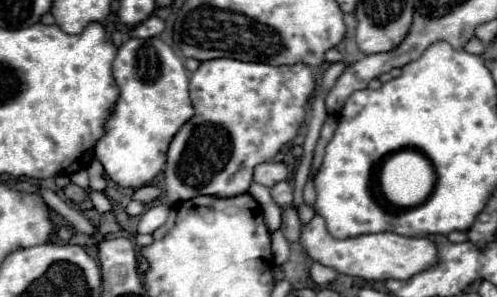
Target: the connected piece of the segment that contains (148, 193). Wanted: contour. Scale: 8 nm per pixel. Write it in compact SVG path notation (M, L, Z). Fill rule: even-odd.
M141 186L135 190L133 194L133 200L139 200L139 202L153 202L153 200L159 200L163 196L163 188L161 186Z

